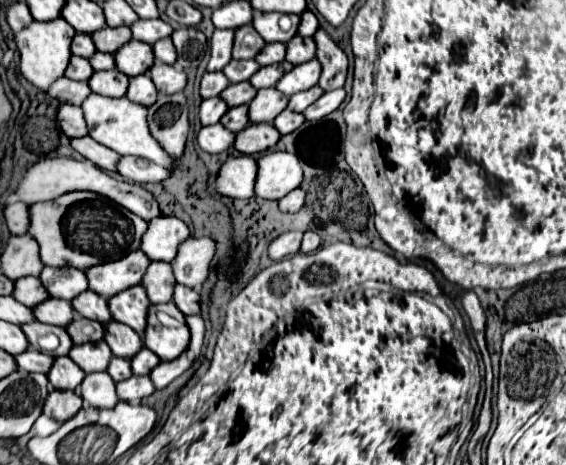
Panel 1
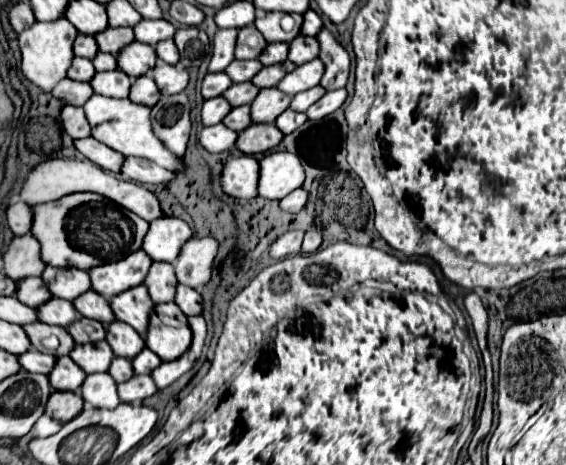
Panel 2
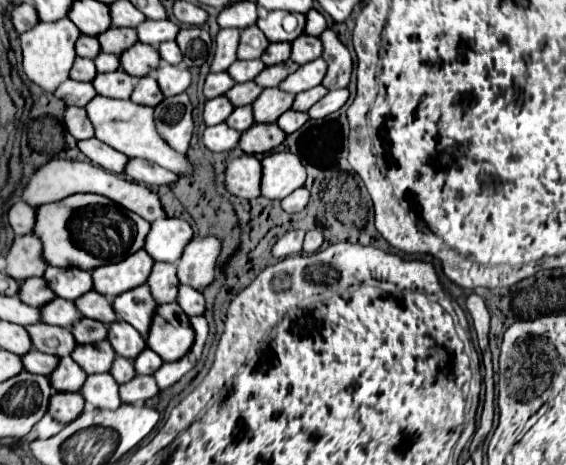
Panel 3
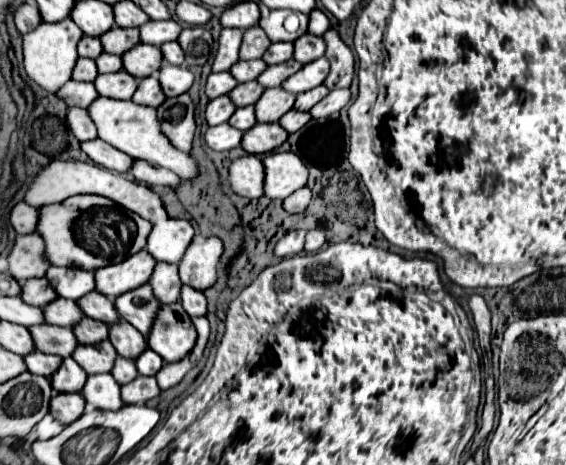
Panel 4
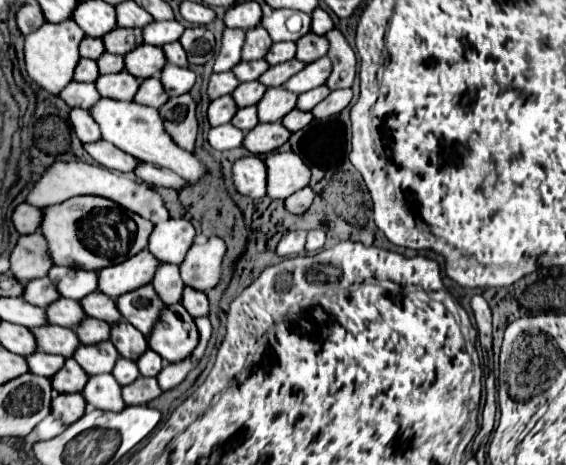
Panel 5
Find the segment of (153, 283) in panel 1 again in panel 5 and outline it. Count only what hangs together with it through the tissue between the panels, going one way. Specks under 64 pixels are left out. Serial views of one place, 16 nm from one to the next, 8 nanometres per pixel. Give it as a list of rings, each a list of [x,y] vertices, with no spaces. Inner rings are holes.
[[[160,262],[160,266],[156,270],[158,272],[154,272],[154,276],[152,276],[152,286],[154,286],[158,298],[164,300],[164,304],[180,302],[180,292],[184,288],[184,282],[180,280],[178,266]]]

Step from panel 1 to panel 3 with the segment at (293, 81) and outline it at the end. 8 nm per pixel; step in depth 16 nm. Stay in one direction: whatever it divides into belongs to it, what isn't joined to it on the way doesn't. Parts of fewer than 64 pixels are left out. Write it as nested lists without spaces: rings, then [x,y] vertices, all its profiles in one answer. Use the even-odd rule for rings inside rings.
[[[316,58],[304,66],[300,66],[296,72],[292,72],[290,76],[286,76],[282,82],[280,82],[280,90],[288,92],[288,94],[298,94],[298,92],[304,92],[304,90],[310,90],[314,86],[320,84],[320,80],[324,78],[324,60]]]

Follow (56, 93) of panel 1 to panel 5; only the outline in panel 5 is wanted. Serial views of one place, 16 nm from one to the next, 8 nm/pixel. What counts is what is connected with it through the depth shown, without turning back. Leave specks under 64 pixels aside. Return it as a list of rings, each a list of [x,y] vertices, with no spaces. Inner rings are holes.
[[[68,82],[60,92],[58,96],[72,108],[72,106],[80,106],[84,110],[88,110],[94,100],[98,100],[98,92],[94,88],[94,84],[84,84],[84,82]]]

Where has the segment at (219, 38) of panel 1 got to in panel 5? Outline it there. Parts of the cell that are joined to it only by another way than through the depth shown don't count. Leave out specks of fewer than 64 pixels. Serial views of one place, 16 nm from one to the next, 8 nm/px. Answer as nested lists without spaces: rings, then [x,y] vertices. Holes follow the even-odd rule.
[[[226,28],[220,40],[220,52],[214,60],[214,72],[226,72],[240,62],[240,44],[244,44],[244,30]]]

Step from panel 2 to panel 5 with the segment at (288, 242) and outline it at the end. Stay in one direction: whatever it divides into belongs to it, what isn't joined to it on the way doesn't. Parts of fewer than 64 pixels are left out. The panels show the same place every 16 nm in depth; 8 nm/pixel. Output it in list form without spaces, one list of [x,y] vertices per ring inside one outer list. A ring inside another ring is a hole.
[[[294,230],[288,232],[276,246],[276,254],[278,256],[296,256],[304,252],[304,240],[306,240],[306,232],[304,230]]]

